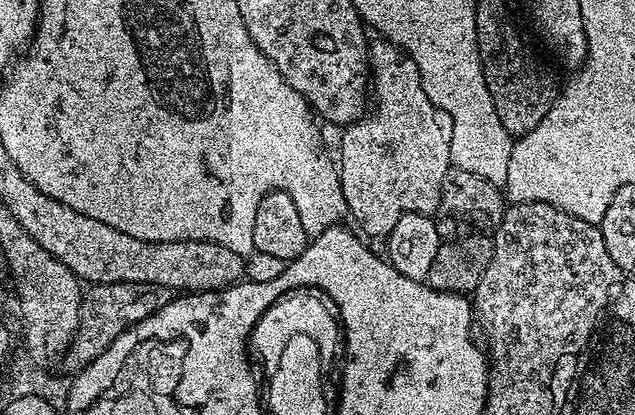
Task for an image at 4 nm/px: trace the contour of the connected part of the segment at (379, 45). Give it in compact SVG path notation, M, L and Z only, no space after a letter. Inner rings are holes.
M377 38L370 43L371 57L371 104L361 119L344 129L341 136L341 189L345 199L345 207L350 217L357 219L356 227L364 235L388 237L391 230L403 214L414 212L424 216L436 213L443 194L443 178L449 173L451 161L451 138L453 123L442 108L437 108L431 98L427 98L427 90L421 85L419 66L410 56L402 52L390 40Z

